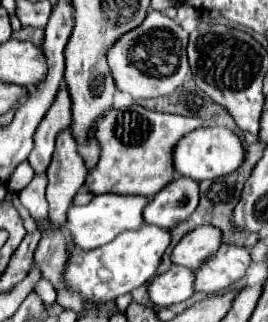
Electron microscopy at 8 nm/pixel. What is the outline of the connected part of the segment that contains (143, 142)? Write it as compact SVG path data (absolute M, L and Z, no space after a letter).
M131 104L125 110L111 110L97 128L97 140L101 142L99 164L87 176L87 188L93 194L117 192L117 194L141 194L153 198L175 176L173 148L189 132L203 126L201 118L161 114L147 110L139 104Z

